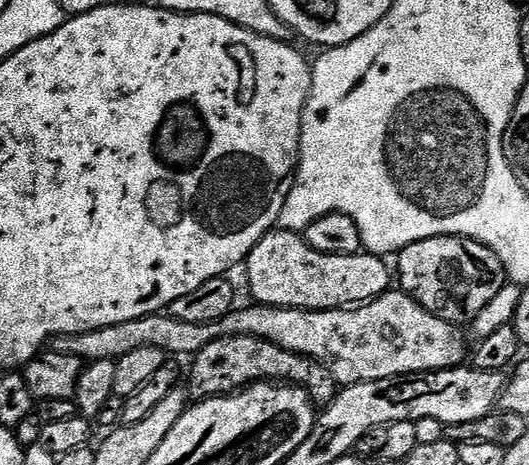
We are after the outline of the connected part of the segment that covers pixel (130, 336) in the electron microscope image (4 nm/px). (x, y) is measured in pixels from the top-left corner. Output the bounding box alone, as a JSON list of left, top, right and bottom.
[55,289,466,385]

